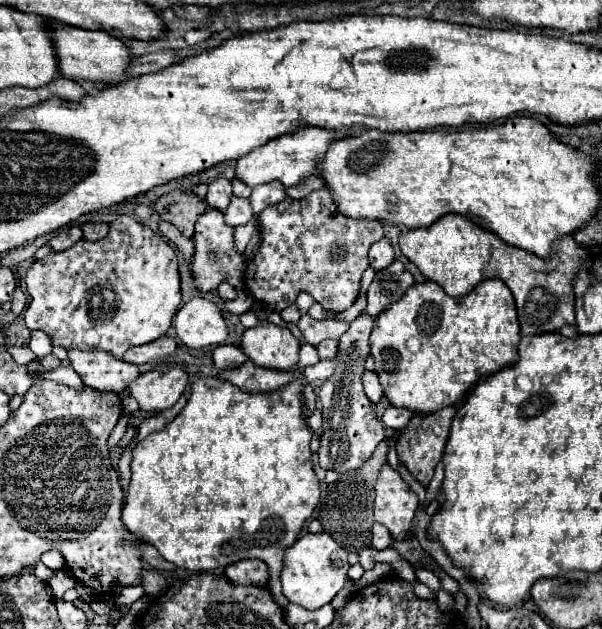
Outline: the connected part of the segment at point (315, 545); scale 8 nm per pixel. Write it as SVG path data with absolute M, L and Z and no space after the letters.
M307 533L303 535L293 547L287 549L285 553L285 567L281 571L281 585L283 585L283 595L291 601L297 603L305 609L319 609L343 589L347 581L347 551L339 547L331 535L327 533Z

